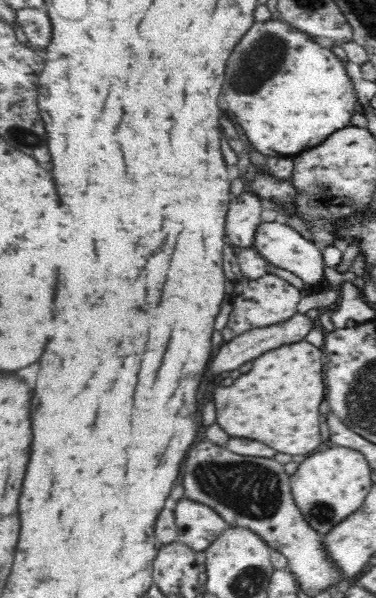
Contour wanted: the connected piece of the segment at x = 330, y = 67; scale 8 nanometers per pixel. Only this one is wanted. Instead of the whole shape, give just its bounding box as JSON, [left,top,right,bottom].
[223,17,358,156]

